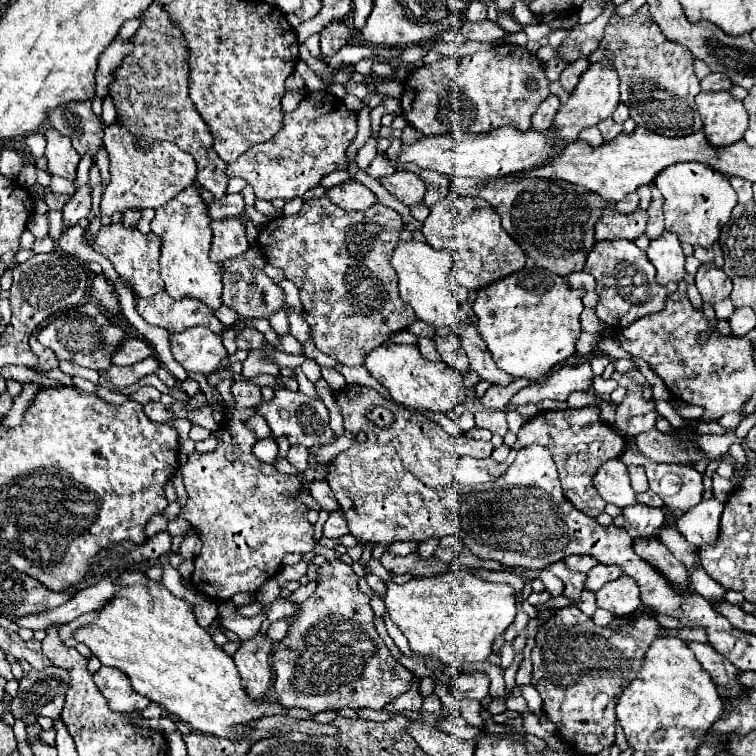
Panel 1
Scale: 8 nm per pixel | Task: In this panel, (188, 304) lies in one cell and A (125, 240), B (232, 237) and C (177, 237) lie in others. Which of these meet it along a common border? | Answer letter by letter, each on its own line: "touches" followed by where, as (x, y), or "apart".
A: touches (149, 297)
B: apart
C: touches (189, 297)

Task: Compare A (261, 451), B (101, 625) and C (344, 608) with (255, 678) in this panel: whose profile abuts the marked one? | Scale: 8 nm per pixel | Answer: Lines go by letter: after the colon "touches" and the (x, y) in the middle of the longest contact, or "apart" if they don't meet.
A: apart
B: touches (242, 682)
C: touches (271, 656)

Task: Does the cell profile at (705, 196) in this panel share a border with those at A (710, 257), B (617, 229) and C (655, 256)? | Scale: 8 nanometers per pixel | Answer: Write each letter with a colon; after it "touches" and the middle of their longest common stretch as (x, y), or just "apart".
A: touches (705, 247)
B: apart
C: touches (674, 233)

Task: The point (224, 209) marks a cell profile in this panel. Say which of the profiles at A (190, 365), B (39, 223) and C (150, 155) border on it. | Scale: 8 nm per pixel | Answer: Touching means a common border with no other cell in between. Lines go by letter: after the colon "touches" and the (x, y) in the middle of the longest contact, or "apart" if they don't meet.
A: apart
B: apart
C: apart

